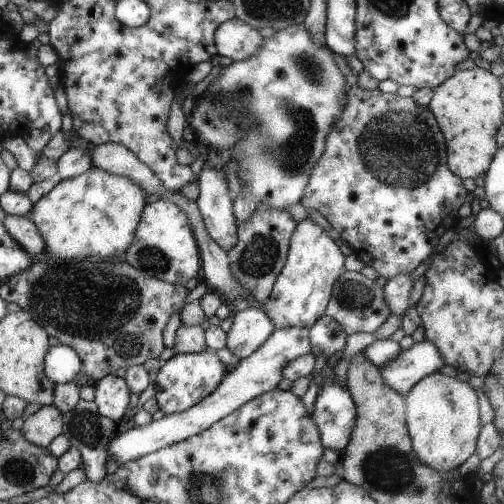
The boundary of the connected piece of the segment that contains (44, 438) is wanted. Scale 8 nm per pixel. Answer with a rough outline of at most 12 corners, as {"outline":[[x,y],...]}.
{"outline":[[54,404],[23,420],[21,431],[32,444],[47,447],[64,430]]}

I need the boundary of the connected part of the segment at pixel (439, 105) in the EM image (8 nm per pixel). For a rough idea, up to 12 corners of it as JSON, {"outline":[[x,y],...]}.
{"outline":[[460,70],[429,109],[448,168],[484,174],[503,124],[500,77]]}

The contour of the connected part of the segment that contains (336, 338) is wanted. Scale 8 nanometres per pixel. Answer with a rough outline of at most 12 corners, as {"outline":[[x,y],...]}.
{"outline":[[324,314],[310,329],[312,354],[326,359],[346,346],[346,332]]}

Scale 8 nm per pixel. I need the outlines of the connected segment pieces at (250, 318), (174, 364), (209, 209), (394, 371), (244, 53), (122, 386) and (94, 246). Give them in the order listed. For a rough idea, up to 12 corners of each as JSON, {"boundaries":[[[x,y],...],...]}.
{"boundaries":[[[258,305],[234,314],[226,348],[242,360],[274,329]],[[213,350],[176,353],[153,383],[164,414],[204,400],[229,368]],[[203,164],[196,201],[208,234],[225,251],[238,223],[226,178]],[[424,339],[380,366],[386,386],[406,396],[444,365]],[[235,16],[218,26],[218,54],[240,62],[264,39]],[[125,378],[96,382],[93,400],[102,416],[118,424],[128,412]],[[90,167],[27,217],[62,260],[120,258],[146,192]]]}

